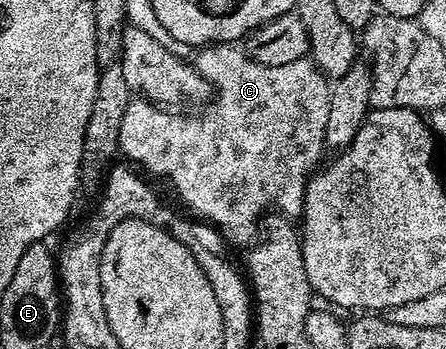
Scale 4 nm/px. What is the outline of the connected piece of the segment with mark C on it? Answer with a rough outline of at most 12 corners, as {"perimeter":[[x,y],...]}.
{"perimeter":[[230,43],[214,98],[132,98],[119,154],[229,244],[303,216],[330,80]]}

